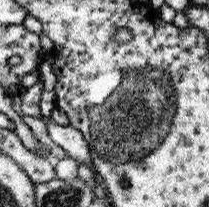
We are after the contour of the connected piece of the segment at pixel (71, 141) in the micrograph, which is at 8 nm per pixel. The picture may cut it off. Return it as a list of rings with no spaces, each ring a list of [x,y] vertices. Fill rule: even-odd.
[[[43,118],[46,124],[46,130],[50,140],[58,144],[66,157],[73,158],[77,164],[91,167],[91,158],[86,141],[82,138],[79,130],[72,128],[69,124],[66,126],[57,125],[54,121]]]

